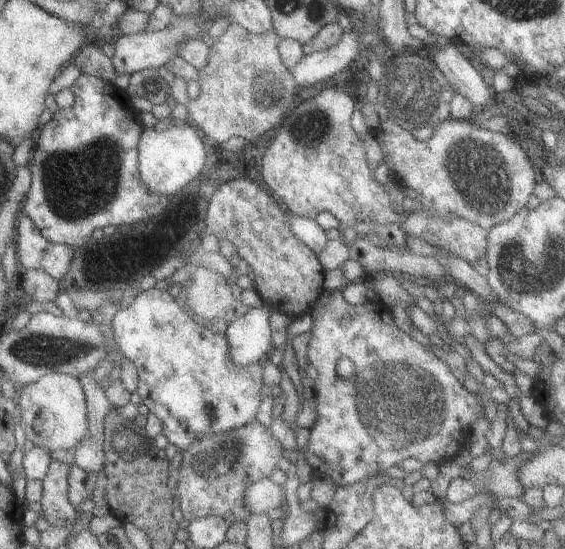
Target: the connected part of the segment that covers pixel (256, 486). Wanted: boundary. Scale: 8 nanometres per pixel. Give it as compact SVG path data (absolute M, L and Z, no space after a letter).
M261 479L251 483L245 489L245 508L252 513L266 513L269 509L278 509L286 502L284 487L273 480Z

